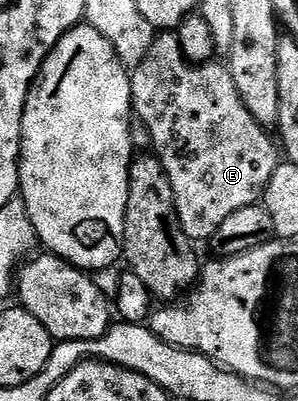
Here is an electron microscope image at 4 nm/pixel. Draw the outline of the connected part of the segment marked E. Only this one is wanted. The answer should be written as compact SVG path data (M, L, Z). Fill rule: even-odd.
M161 33L154 38L153 48L147 57L143 57L141 64L131 71L136 118L141 118L142 125L149 130L149 139L153 142L152 154L163 165L171 181L171 193L175 193L175 209L183 225L183 233L194 241L212 240L215 229L219 229L231 213L258 202L279 165L279 147L274 136L272 139L266 127L255 121L251 109L247 109L243 97L239 97L239 89L235 89L228 66L220 62L187 63L179 49L176 34Z

